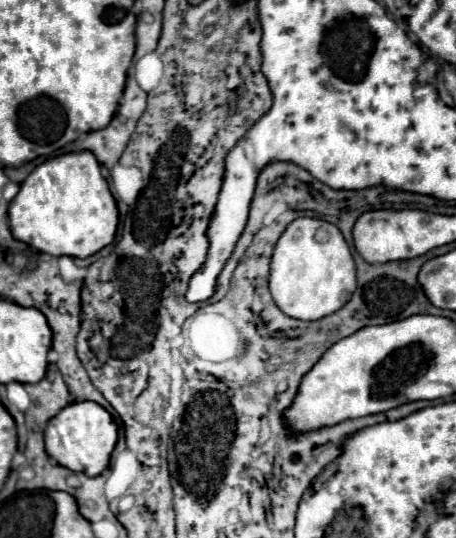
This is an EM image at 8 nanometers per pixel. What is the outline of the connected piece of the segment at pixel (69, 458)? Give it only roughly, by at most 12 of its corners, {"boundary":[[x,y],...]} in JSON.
{"boundary":[[93,401],[67,405],[45,429],[59,465],[97,477],[117,443]]}

